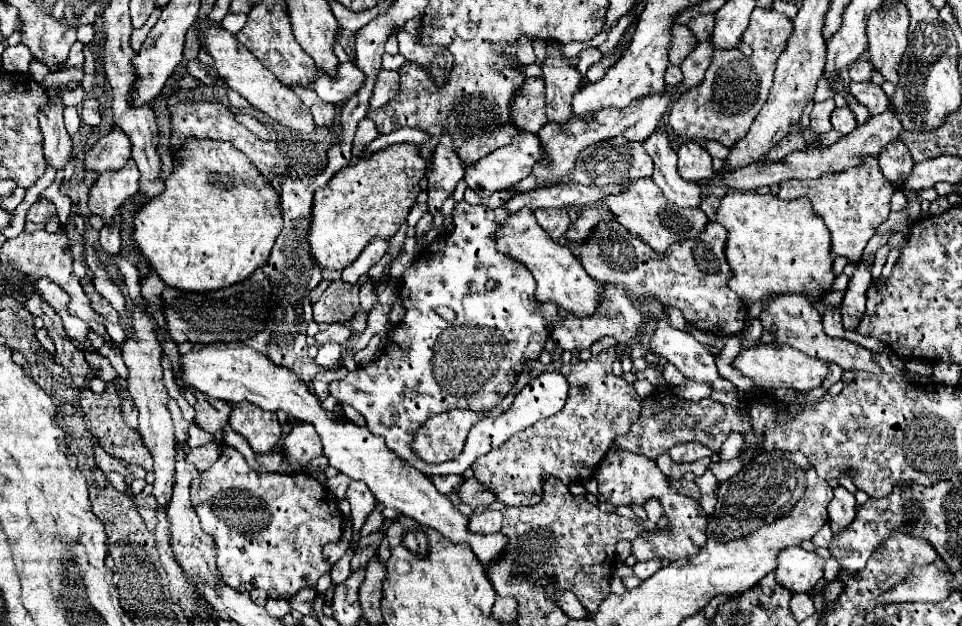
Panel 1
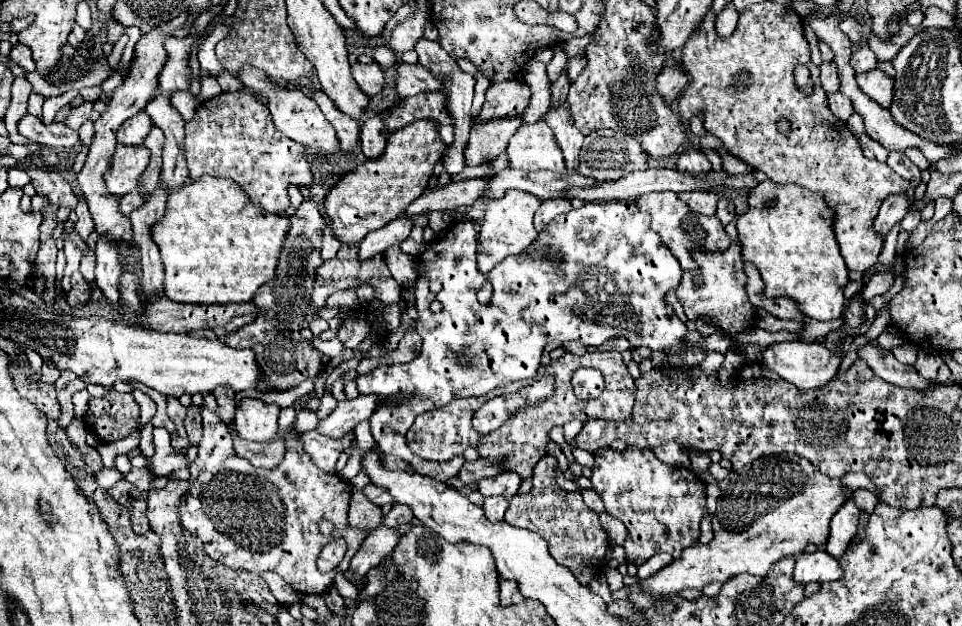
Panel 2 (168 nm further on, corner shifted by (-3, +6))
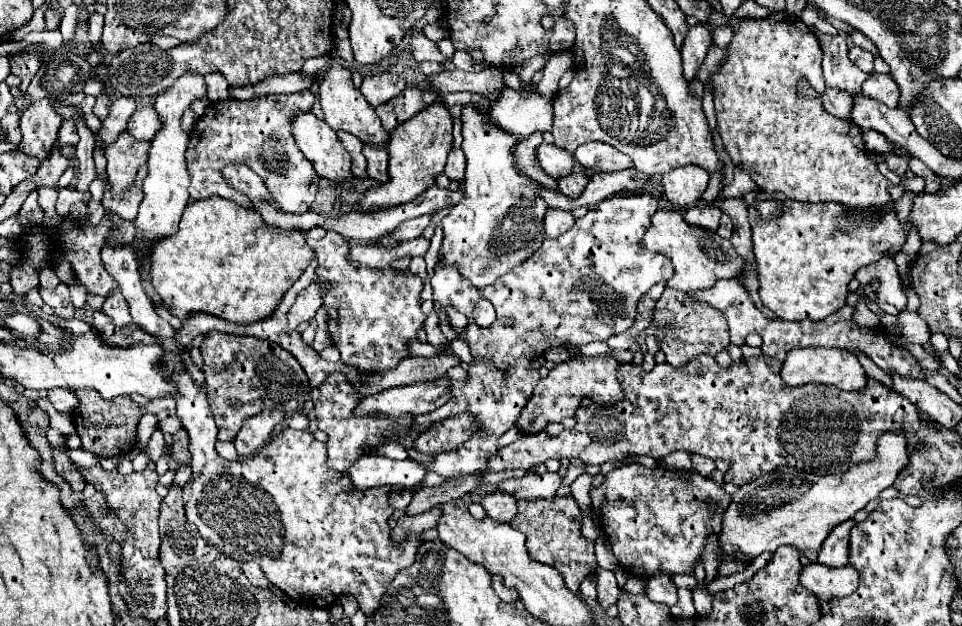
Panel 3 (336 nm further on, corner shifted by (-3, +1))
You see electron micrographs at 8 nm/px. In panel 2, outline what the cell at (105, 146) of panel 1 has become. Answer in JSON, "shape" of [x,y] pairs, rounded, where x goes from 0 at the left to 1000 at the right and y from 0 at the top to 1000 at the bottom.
{"shape":[[[147,179],[140,188],[134,188],[134,192],[130,192],[126,198],[126,204],[122,211],[122,224],[126,230],[132,230],[132,233],[142,233],[142,230],[147,230],[151,224],[157,201],[159,201],[157,188],[151,179]]]}

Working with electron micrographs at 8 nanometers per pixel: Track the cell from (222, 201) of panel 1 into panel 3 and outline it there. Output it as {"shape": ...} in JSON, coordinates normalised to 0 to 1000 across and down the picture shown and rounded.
{"shape":[[[219,312],[217,318],[194,327],[186,369],[180,379],[169,379],[159,391],[157,452],[167,478],[180,490],[180,500],[186,510],[192,510],[196,497],[211,497],[242,516],[263,516],[284,500],[284,490],[288,490],[302,452],[313,442],[323,411],[325,398],[311,369],[278,359],[265,337],[253,334],[251,327],[228,312]]]}

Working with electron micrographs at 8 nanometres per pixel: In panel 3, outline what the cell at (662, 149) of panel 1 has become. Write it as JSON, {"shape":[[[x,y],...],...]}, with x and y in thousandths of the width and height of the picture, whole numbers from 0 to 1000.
{"shape":[[[722,324],[722,327],[718,327],[718,331],[712,334],[710,347],[712,347],[712,353],[716,359],[729,359],[733,366],[745,369],[749,334],[743,331],[743,327],[739,327],[739,324]]]}

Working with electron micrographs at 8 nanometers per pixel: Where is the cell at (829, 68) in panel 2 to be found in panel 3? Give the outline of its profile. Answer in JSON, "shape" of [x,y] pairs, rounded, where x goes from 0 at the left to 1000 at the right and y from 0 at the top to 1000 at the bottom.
{"shape":[[[849,50],[856,78],[856,123],[862,139],[872,145],[880,145],[885,155],[895,149],[895,133],[901,126],[899,117],[893,113],[880,91],[880,69],[874,56],[862,59]]]}

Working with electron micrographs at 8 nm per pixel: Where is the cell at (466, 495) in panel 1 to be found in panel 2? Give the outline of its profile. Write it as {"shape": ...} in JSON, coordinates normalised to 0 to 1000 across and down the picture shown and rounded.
{"shape":[[[521,754],[519,760],[512,764],[502,764],[498,770],[498,786],[506,796],[506,792],[523,792],[527,799],[531,799],[542,776],[544,764],[540,757],[533,754]]]}

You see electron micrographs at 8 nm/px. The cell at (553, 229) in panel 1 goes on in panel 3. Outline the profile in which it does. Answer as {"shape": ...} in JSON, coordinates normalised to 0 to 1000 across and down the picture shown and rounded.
{"shape":[[[569,334],[567,350],[564,350],[564,366],[569,379],[579,379],[583,372],[587,372],[591,363],[596,363],[598,350],[591,337],[583,337],[583,334]]]}

